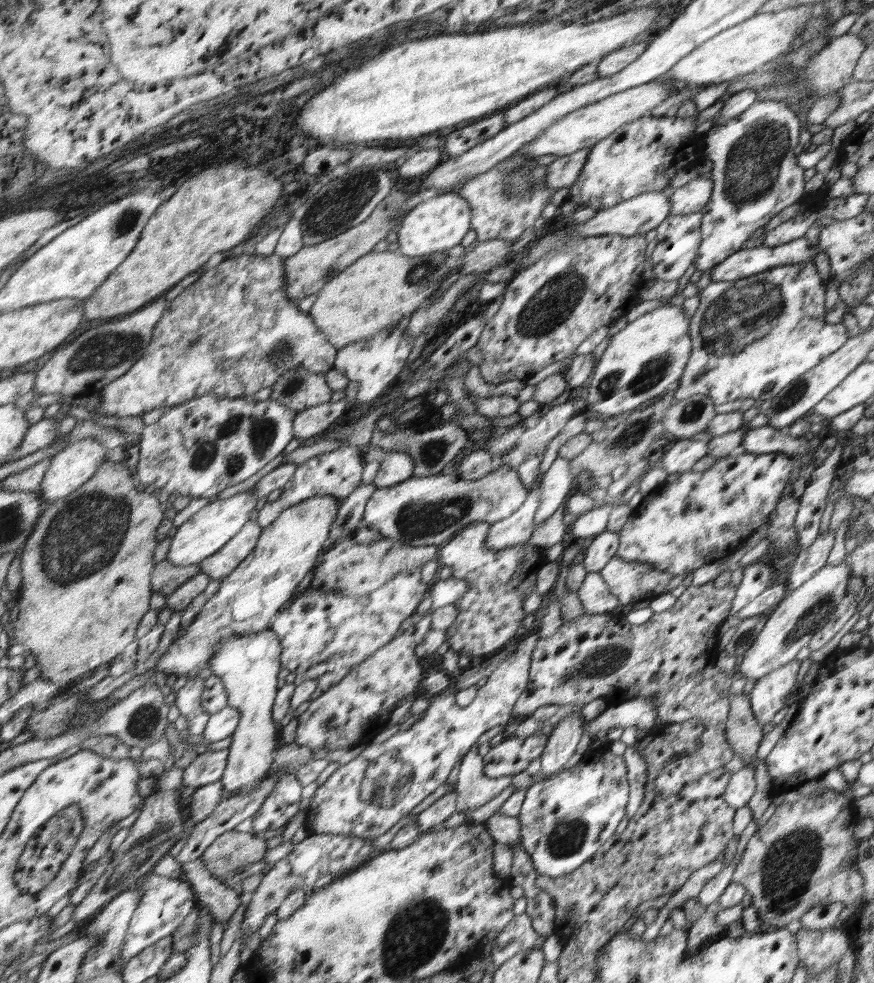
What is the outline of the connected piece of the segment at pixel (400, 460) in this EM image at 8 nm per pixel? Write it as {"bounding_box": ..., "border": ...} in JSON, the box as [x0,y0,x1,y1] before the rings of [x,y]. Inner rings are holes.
{"bounding_box":[372,450,415,488],"border":[[[387,450],[386,457],[379,462],[378,473],[372,483],[376,488],[388,488],[402,483],[412,477],[415,472],[415,464],[412,456],[406,451]]]}

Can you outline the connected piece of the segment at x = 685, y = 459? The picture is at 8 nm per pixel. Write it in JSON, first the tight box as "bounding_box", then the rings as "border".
{"bounding_box":[656,438,708,474],"border":[[[691,438],[678,440],[673,446],[661,449],[656,464],[666,470],[666,474],[690,471],[695,462],[708,454],[706,440]]]}

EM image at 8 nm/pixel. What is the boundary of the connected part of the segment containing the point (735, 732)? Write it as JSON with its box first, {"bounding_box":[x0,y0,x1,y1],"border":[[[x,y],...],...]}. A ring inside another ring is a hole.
{"bounding_box":[726,691,763,767],"border":[[[744,691],[737,694],[728,692],[727,700],[730,709],[726,723],[727,744],[746,762],[747,767],[756,756],[763,730],[751,710],[750,695],[744,694]]]}

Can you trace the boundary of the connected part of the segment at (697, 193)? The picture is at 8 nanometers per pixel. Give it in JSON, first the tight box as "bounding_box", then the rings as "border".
{"bounding_box":[669,175,713,215],"border":[[[709,175],[697,177],[669,194],[670,215],[684,215],[701,211],[713,192],[713,180]]]}

